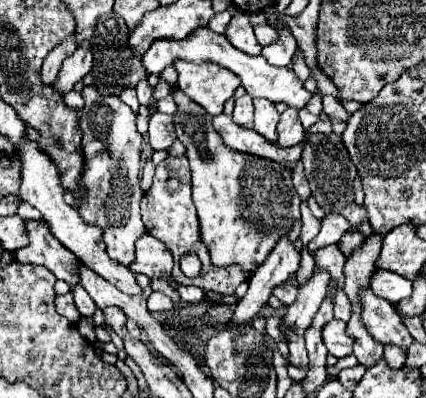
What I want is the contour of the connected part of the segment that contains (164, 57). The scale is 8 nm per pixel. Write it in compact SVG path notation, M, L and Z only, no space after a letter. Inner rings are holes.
M208 28L194 30L188 38L178 40L178 42L174 42L174 40L154 42L154 46L150 46L150 50L146 52L146 58L142 60L142 64L150 74L158 76L174 60L188 60L188 62L196 62L196 64L202 64L202 62L220 64L220 66L232 70L236 76L240 76L244 90L252 98L266 98L266 100L270 100L274 104L284 102L286 106L292 106L292 108L306 108L306 104L312 98L312 94L304 88L304 84L298 80L298 76L290 68L276 68L276 66L268 64L264 56L248 56L248 54L240 52L238 48L234 48L226 40L226 36L220 36L220 34L216 34L216 32L208 30Z

